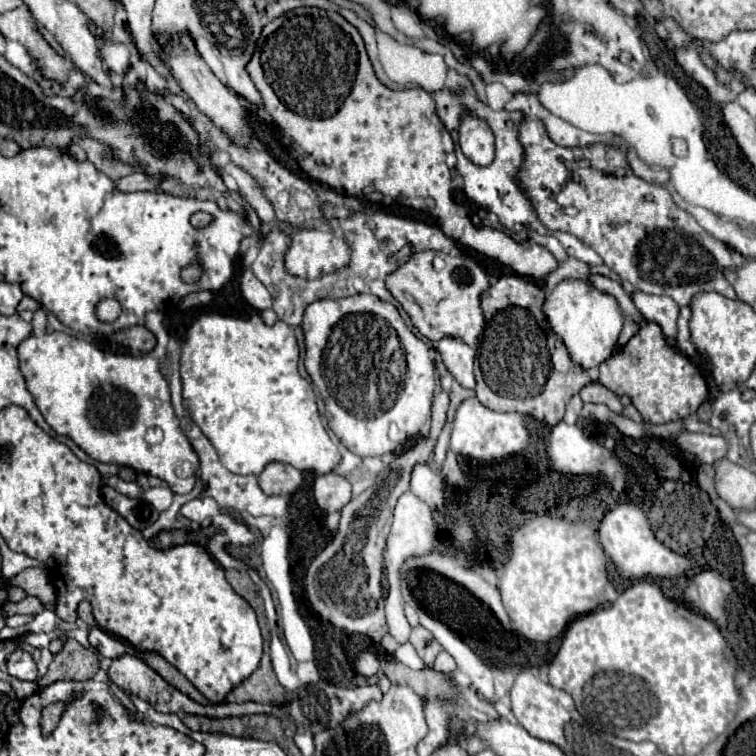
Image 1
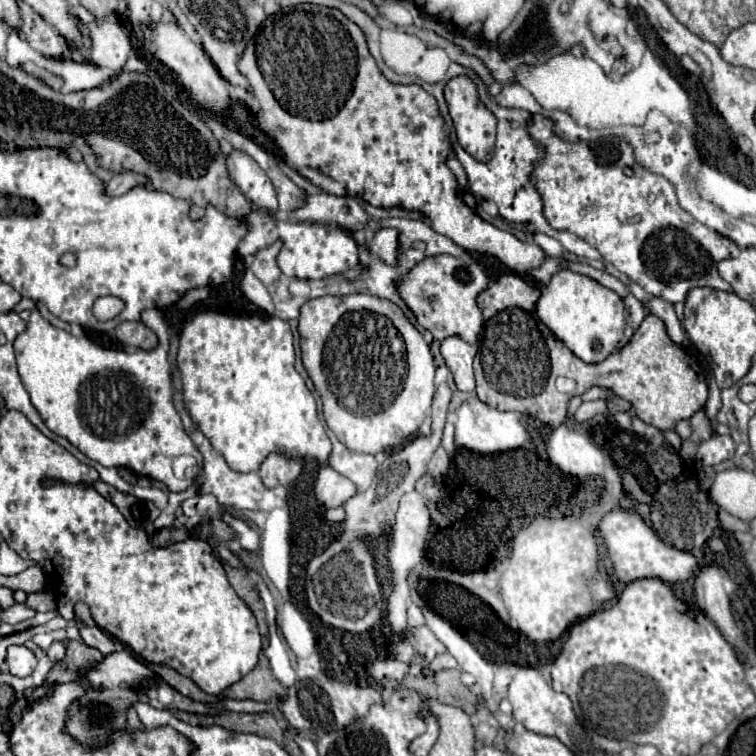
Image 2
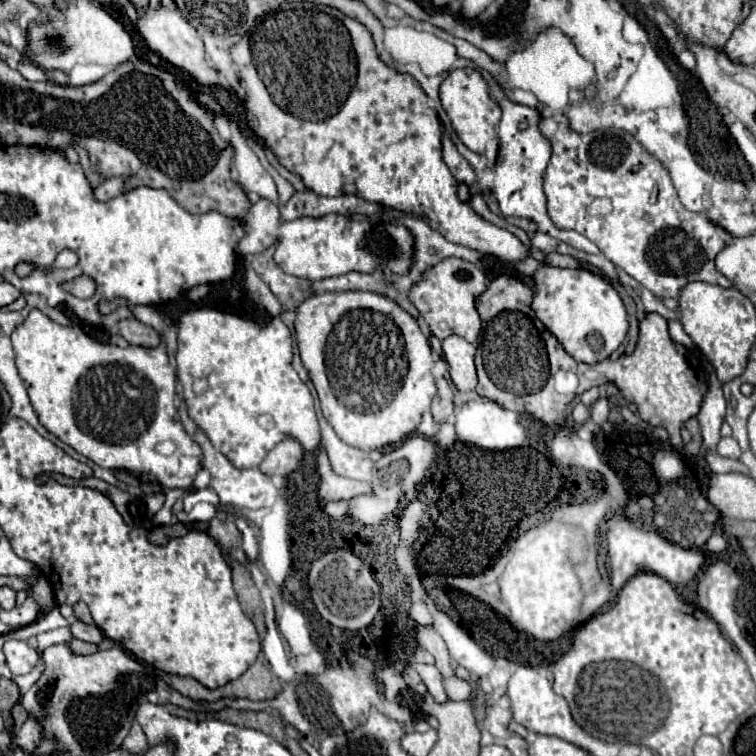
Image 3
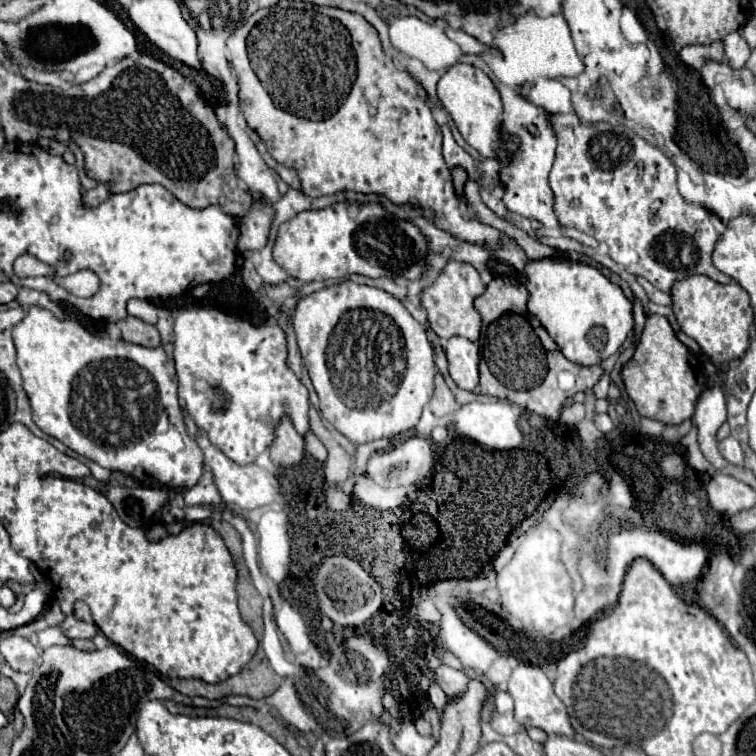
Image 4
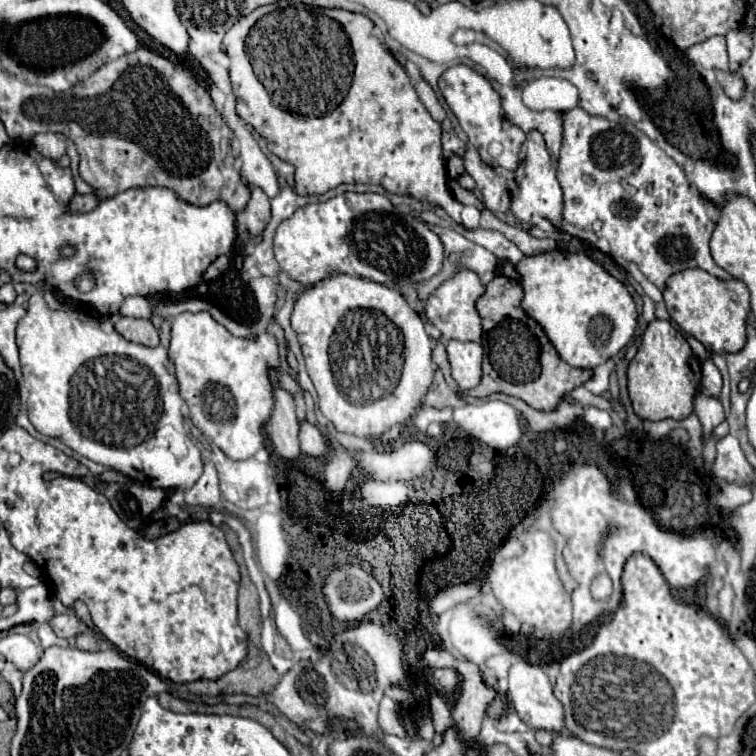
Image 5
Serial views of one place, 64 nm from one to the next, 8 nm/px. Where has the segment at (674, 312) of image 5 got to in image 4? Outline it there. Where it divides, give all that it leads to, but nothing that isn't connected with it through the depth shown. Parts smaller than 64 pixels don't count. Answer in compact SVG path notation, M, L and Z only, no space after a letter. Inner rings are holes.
M690 276L688 280L678 280L672 286L670 296L680 330L694 338L716 366L726 370L732 360L746 352L750 344L750 324L754 322L754 312L750 306L750 296L740 284L720 284L716 280L708 280L708 276Z

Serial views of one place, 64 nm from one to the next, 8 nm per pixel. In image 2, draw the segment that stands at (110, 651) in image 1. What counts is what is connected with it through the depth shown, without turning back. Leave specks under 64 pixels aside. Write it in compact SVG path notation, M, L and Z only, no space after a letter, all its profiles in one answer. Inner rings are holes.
M80 626L80 636L88 646L98 648L102 654L110 654L116 650L114 640L104 630L100 630L98 626Z

